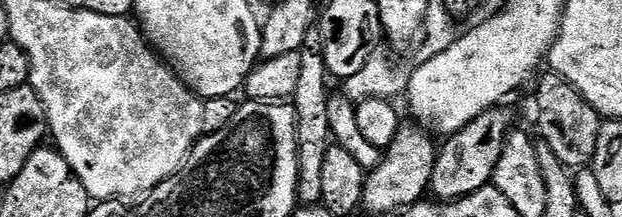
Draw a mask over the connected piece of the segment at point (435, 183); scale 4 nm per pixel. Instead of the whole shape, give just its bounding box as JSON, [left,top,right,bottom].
[429,106,509,201]

